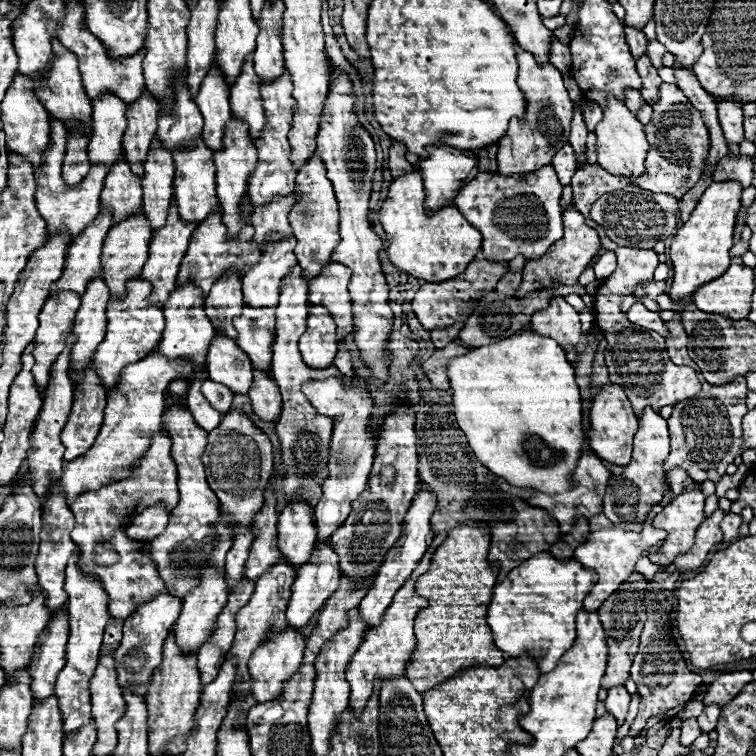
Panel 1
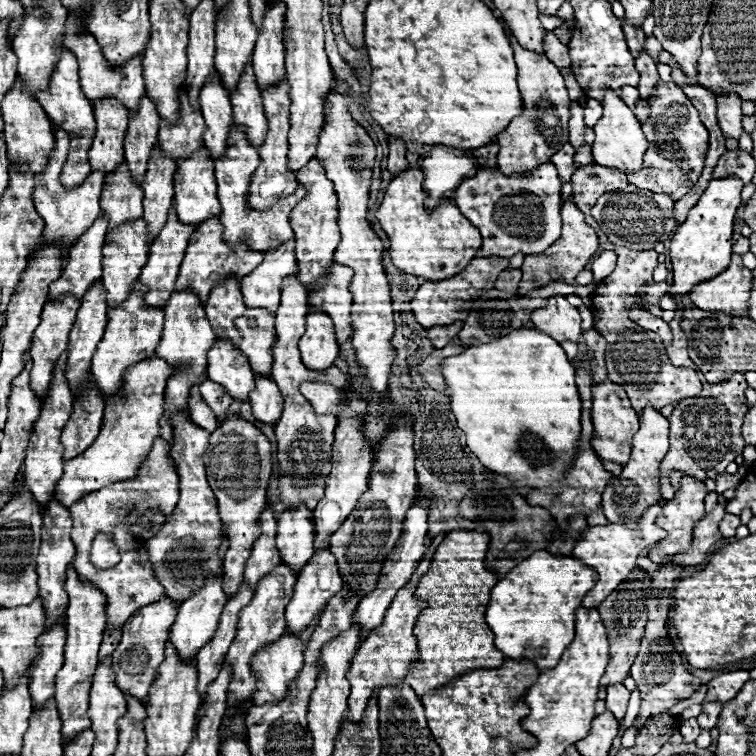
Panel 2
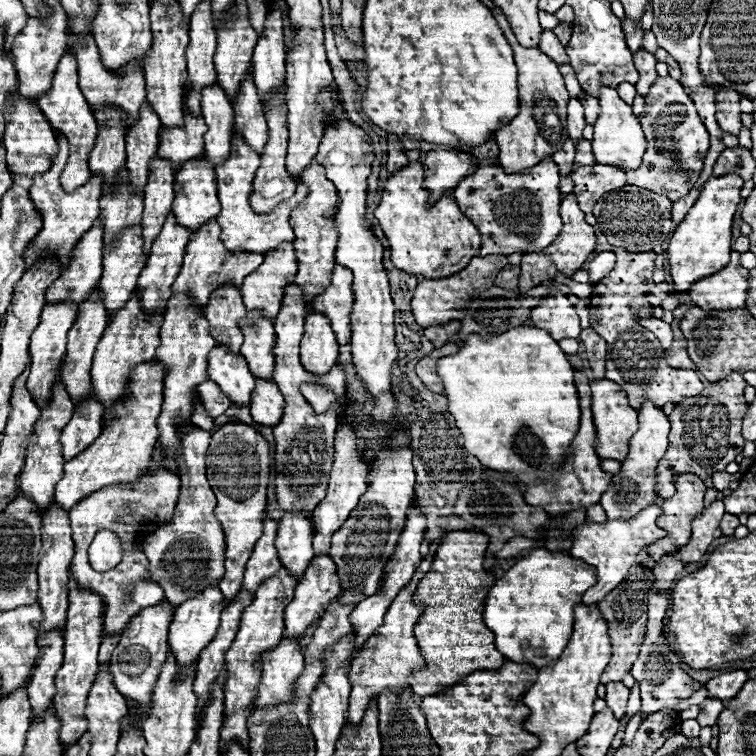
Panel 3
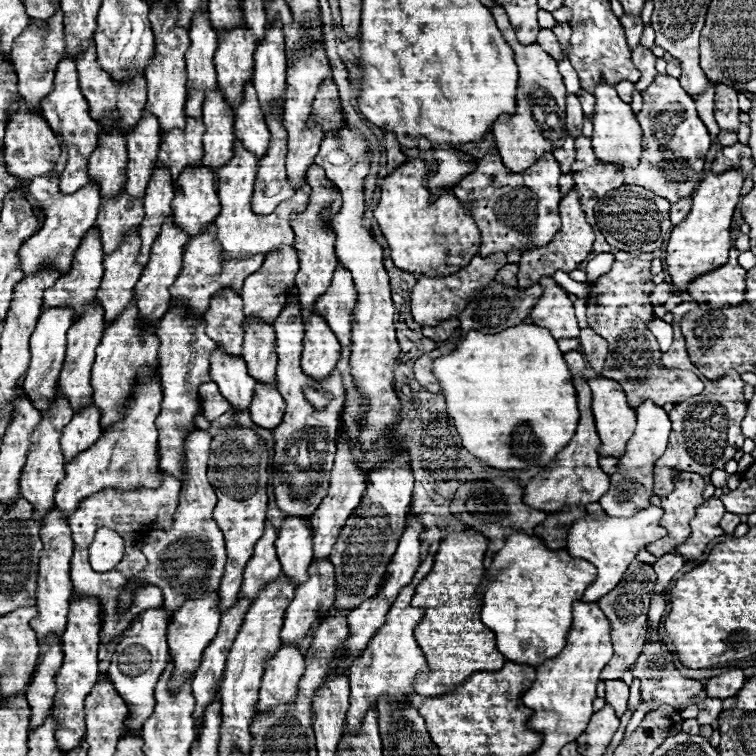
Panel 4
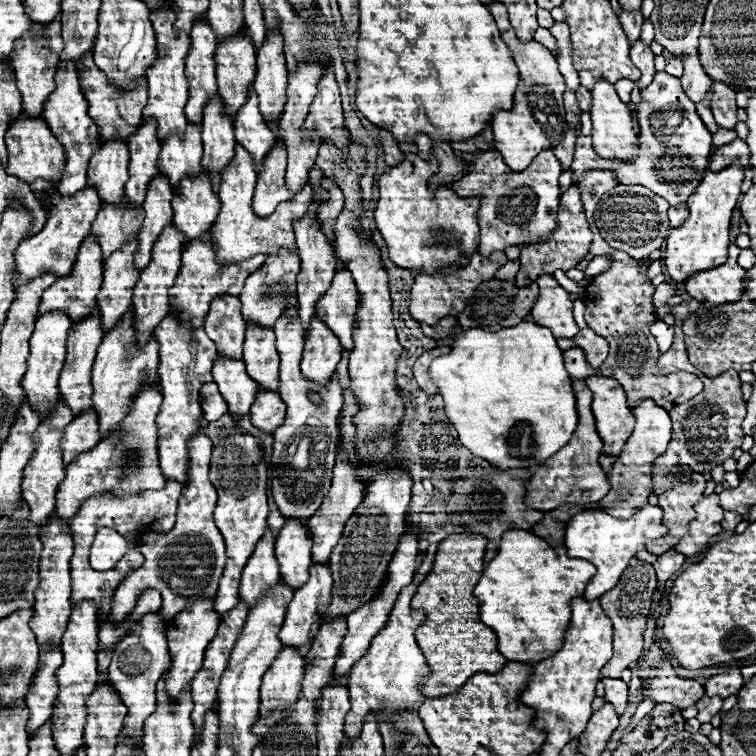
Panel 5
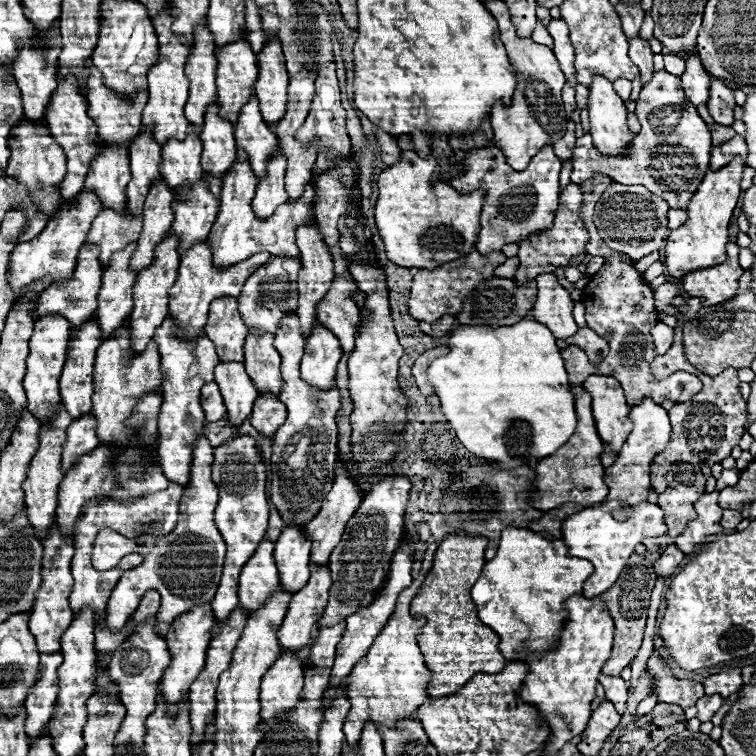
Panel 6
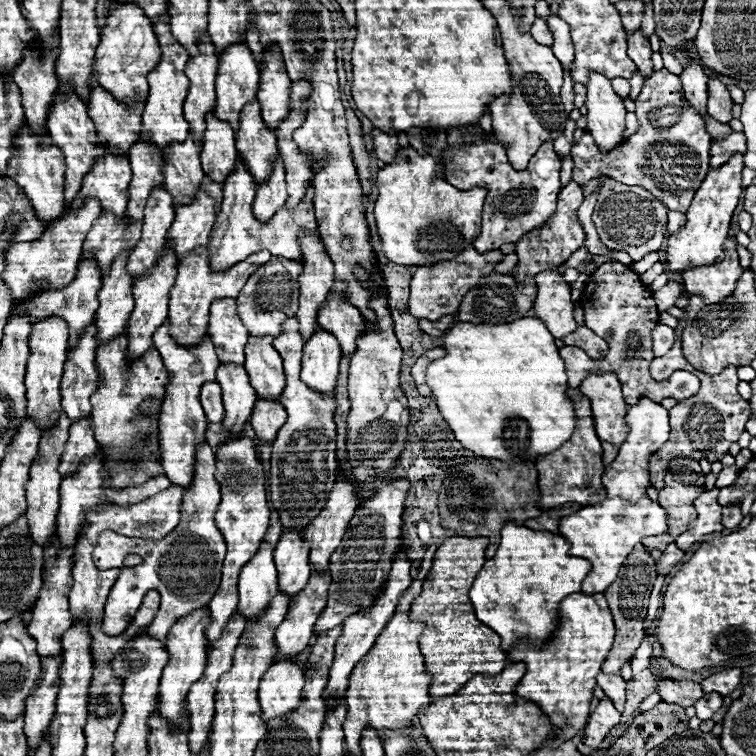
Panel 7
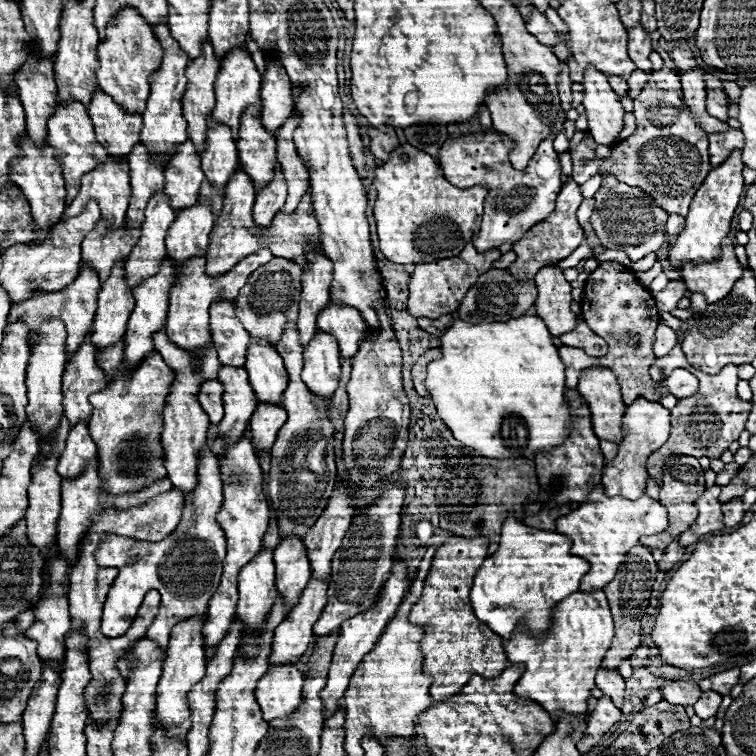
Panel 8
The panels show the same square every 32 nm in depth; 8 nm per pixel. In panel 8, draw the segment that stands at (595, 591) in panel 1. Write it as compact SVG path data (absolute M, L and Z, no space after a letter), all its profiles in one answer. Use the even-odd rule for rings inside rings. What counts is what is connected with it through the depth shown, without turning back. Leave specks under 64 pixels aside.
M596 486L586 502L578 506L578 510L572 510L566 516L560 516L556 520L556 530L564 536L572 538L570 552L574 556L580 556L590 562L590 570L580 580L580 590L588 592L592 588L604 588L608 580L616 574L616 568L624 562L624 556L630 552L630 548L640 540L640 536L662 532L668 526L668 512L666 508L650 498L646 492L638 500L626 500L626 498L610 498L604 494L604 486Z

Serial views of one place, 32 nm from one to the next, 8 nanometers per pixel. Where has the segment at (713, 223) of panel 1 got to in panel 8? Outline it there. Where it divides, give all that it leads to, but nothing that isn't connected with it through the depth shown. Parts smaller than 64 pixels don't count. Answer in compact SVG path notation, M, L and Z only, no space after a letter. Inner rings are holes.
M732 150L730 156L716 168L712 168L702 182L702 186L696 190L692 202L690 202L690 212L686 216L686 226L678 234L678 238L672 242L672 248L668 250L668 260L670 266L680 268L684 260L716 260L720 256L720 242L730 230L730 220L736 212L736 206L740 202L740 196L744 192L744 180L742 180L742 168L744 162L740 158L740 150Z

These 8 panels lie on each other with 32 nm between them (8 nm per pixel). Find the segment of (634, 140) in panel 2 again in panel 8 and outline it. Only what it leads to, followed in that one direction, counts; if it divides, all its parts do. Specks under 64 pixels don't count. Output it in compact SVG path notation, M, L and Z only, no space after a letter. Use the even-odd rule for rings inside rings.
M588 66L584 70L584 100L588 118L588 134L596 140L596 144L618 144L618 132L624 122L624 108L618 100L618 94L610 88L608 78L596 68Z

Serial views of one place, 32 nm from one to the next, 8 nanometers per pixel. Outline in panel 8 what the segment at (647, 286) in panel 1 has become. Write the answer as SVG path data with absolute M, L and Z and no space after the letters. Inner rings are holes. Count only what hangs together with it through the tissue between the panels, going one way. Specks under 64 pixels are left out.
M672 280L669 285L654 296L660 312L670 312L677 307L678 301L684 297L687 288L682 280Z

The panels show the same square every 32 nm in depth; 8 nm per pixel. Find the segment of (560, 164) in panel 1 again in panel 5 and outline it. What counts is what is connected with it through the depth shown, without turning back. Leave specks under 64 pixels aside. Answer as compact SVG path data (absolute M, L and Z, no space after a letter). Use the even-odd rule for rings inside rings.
M568 128L568 132L564 134L562 142L554 148L554 154L556 158L562 162L564 168L568 168L574 160L574 142L576 142L576 134L574 134L574 128Z

